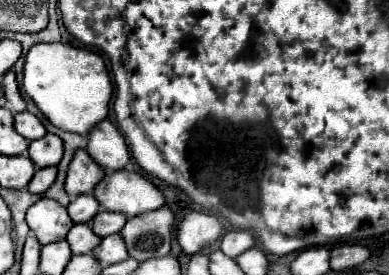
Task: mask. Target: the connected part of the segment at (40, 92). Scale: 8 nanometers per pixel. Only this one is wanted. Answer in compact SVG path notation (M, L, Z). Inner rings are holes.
M63 42L37 44L29 48L25 56L23 88L51 124L83 136L89 134L97 122L107 118L109 100L113 94L103 56L89 48L75 48Z

